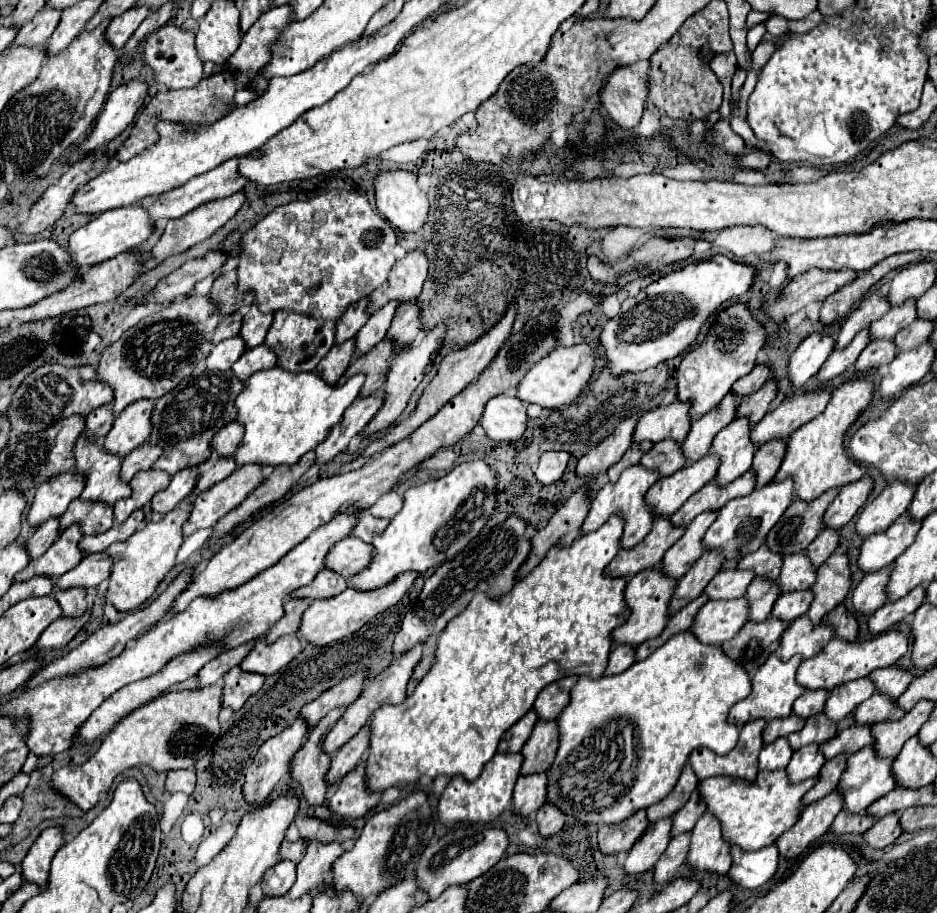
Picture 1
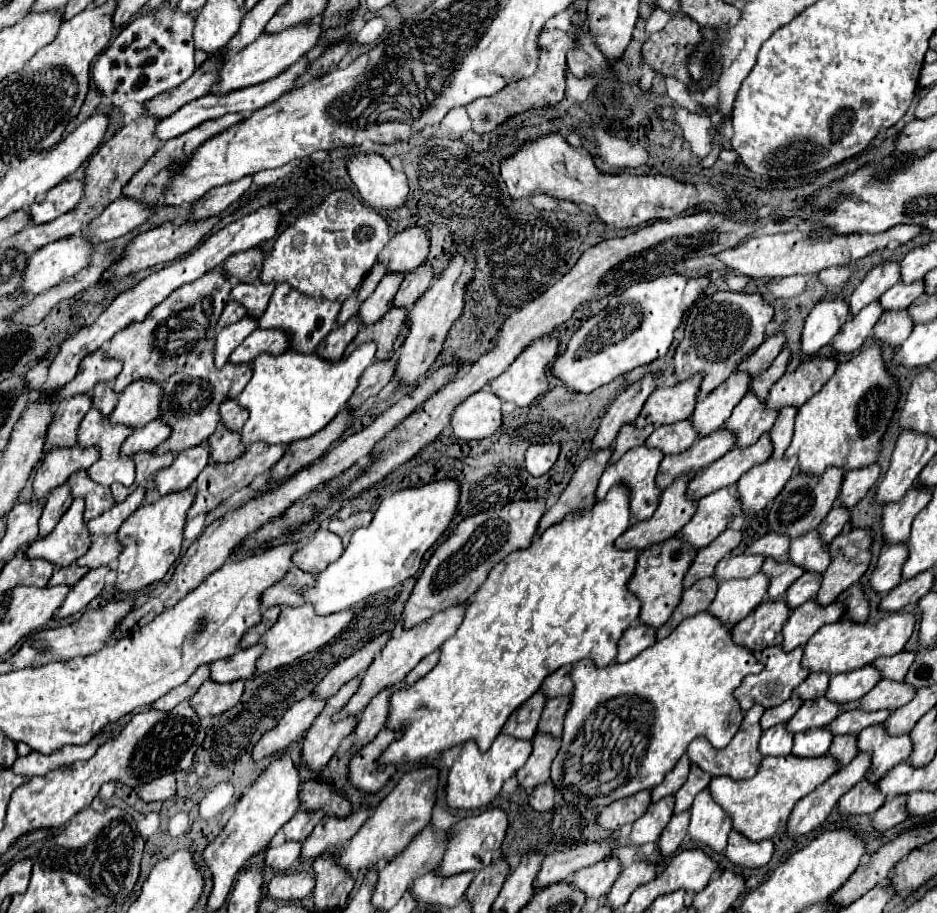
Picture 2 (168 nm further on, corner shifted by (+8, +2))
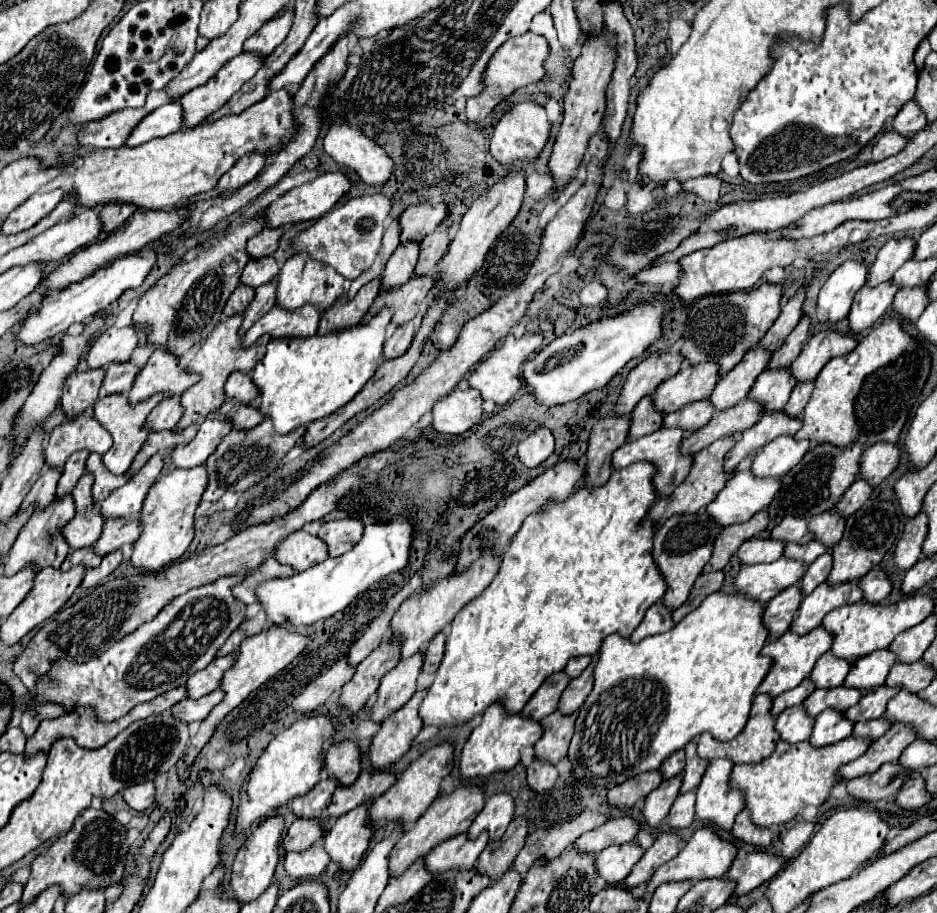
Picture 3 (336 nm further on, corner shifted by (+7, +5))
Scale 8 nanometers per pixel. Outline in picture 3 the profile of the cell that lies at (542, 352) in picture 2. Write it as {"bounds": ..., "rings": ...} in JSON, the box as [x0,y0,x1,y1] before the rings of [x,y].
{"bounds":[468,334,544,406],"rings":[[[508,334],[508,338],[504,338],[504,342],[484,362],[480,362],[480,366],[476,366],[476,370],[468,376],[470,386],[480,390],[484,400],[492,400],[500,406],[508,404],[510,400],[516,398],[518,390],[524,384],[522,366],[542,348],[542,342],[544,342],[542,334],[530,334],[530,336],[522,336],[522,338],[514,338],[512,334]]]}

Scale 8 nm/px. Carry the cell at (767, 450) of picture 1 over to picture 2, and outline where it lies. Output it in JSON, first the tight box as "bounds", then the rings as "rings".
{"bounds":[771,409,797,459],"rings":[[[781,409],[773,429],[771,429],[771,441],[773,441],[773,459],[781,459],[785,449],[789,447],[791,443],[791,437],[793,437],[793,419],[797,415],[797,409]]]}

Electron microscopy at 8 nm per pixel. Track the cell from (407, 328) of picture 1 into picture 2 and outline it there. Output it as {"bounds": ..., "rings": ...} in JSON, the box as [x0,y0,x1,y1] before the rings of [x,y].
{"bounds":[395,263,433,307],"rings":[[[427,263],[419,265],[419,269],[415,269],[415,273],[409,273],[401,283],[401,289],[395,295],[395,305],[399,307],[413,305],[427,291],[427,287],[431,285],[431,279],[433,279],[431,265]]]}

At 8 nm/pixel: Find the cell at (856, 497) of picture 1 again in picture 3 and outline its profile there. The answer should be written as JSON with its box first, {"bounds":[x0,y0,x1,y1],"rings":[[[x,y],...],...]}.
{"bounds":[860,442,900,488],"rings":[[[876,442],[876,446],[868,446],[860,458],[860,478],[866,480],[872,488],[876,488],[898,464],[900,450],[896,444]]]}

